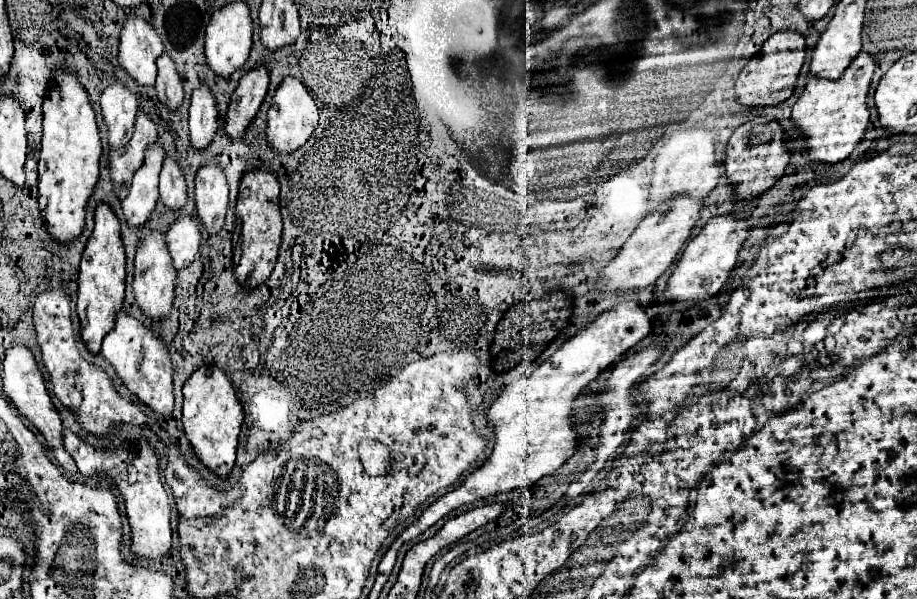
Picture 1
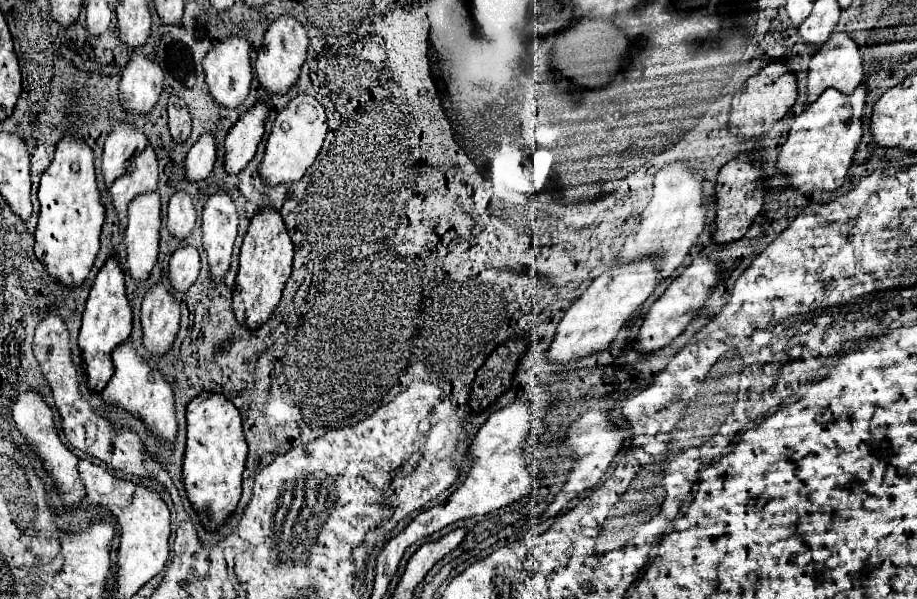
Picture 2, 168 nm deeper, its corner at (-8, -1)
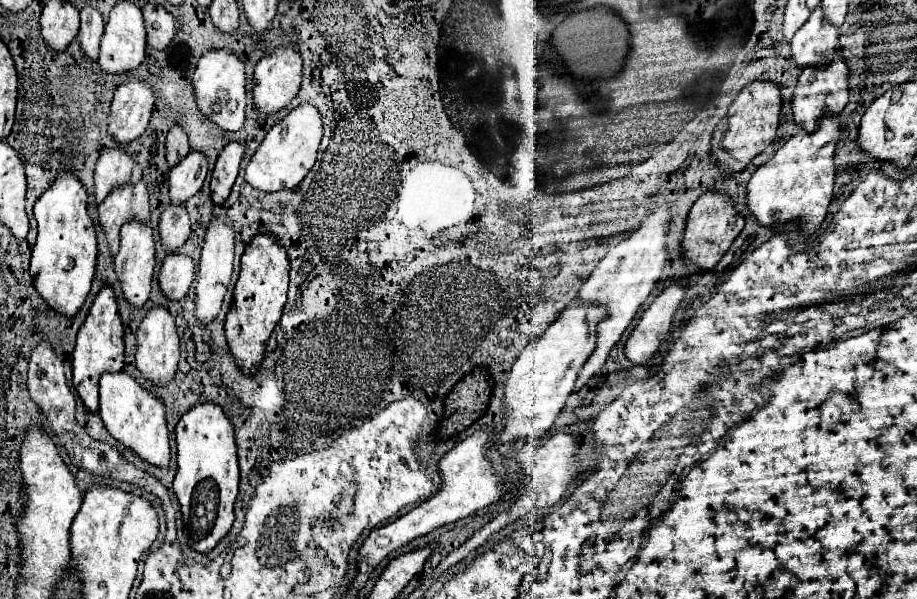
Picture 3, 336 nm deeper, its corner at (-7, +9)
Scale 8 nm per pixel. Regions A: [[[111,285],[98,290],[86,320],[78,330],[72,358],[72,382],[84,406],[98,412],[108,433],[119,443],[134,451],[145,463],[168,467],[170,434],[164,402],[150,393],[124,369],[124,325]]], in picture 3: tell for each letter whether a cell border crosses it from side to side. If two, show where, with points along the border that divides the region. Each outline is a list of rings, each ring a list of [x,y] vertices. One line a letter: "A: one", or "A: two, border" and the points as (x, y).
A: two, border (123, 368), (118, 371), (105, 371), (99, 377), (98, 411)

